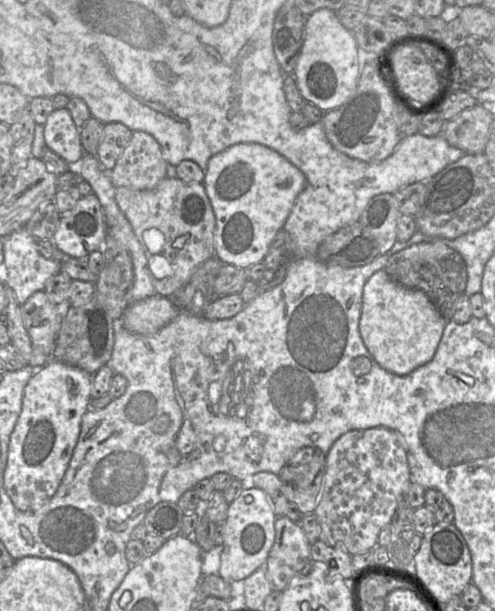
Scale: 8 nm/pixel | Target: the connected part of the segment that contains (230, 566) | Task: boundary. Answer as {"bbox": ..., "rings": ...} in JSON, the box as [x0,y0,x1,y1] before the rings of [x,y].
{"bbox":[218,487,277,581],"rings":[[[258,487],[243,489],[229,504],[224,522],[223,552],[218,575],[225,581],[245,580],[259,567],[265,565],[275,542],[275,521],[277,515],[267,494]]]}

